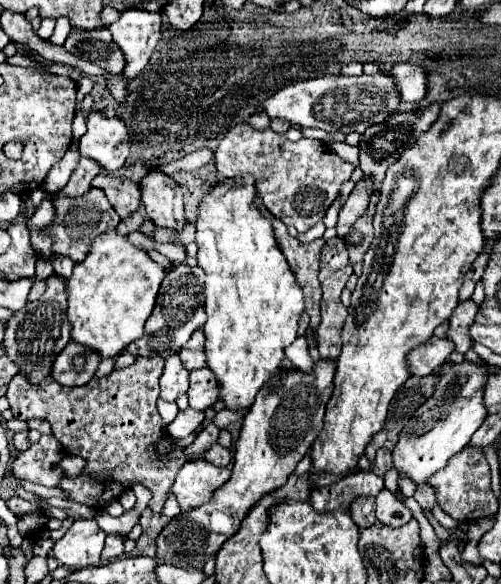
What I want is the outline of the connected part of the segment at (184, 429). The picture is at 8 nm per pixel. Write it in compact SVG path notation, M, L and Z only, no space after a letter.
M184 409L178 413L178 417L168 425L168 433L172 437L186 437L190 435L200 423L204 421L204 411L196 411L196 409Z

